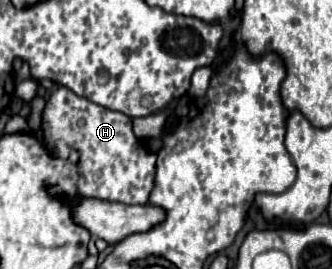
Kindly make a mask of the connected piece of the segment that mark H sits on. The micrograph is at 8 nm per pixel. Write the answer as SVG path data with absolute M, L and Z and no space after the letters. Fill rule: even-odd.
M57 87L41 113L41 131L43 145L51 155L59 159L69 159L71 153L79 155L75 167L75 185L79 195L127 205L145 205L149 201L157 157L149 155L137 141L127 115L79 97L67 87Z

